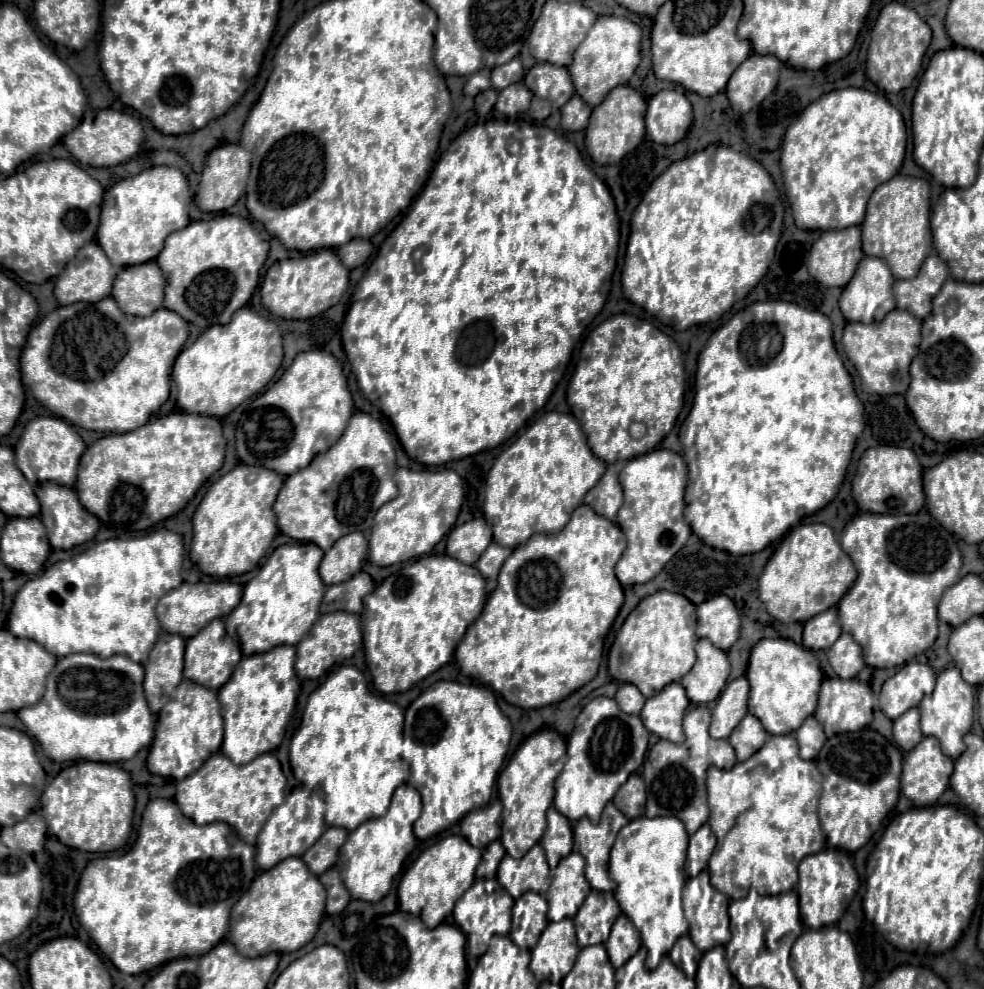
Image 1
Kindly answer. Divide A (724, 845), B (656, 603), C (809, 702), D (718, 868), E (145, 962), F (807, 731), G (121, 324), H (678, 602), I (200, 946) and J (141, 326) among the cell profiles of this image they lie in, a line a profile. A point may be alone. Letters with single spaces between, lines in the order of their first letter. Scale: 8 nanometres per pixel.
A D
B H
C
E I
F
G J

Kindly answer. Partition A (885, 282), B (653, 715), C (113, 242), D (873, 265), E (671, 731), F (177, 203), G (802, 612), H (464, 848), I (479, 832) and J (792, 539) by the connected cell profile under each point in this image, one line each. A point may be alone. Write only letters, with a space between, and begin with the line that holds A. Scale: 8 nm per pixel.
A D
B E
C F
G J
H
I

